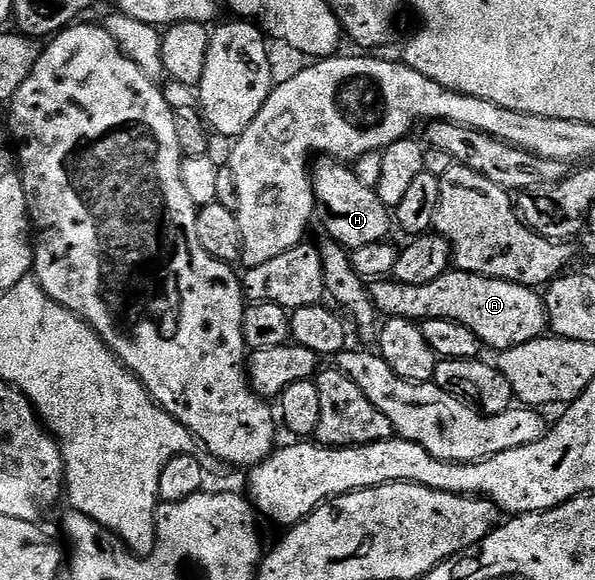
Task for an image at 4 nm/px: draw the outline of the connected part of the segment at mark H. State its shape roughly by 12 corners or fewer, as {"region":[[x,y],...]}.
{"region":[[318,156],[313,197],[346,251],[386,240],[390,206],[348,164]]}

